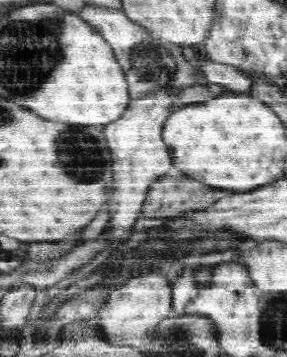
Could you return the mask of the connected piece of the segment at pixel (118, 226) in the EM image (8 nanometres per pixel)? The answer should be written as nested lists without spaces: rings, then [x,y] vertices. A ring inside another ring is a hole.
[[[154,93],[147,94],[140,100],[132,100],[126,109],[126,114],[118,122],[112,122],[106,126],[104,134],[112,152],[112,198],[108,200],[108,224],[104,234],[99,238],[100,251],[108,249],[112,244],[118,244],[120,240],[128,238],[132,234],[132,228],[142,212],[146,194],[150,186],[156,182],[156,178],[168,174],[168,176],[186,176],[184,172],[174,168],[174,162],[170,158],[169,146],[166,146],[163,138],[163,125],[169,117],[168,106],[176,98],[176,93]],[[118,152],[126,158],[118,158]]]

